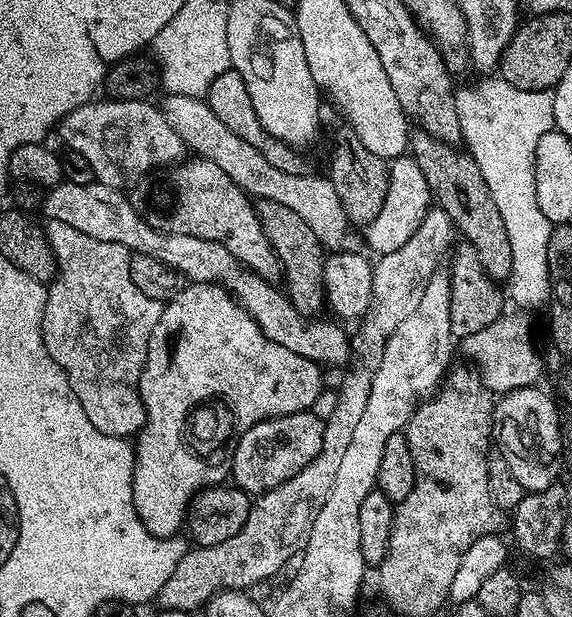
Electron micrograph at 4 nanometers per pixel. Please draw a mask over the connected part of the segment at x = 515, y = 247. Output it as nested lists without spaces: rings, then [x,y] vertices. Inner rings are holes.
[[[492,77],[485,87],[455,88],[456,108],[460,122],[460,138],[469,155],[478,165],[498,213],[502,213],[502,222],[506,225],[506,238],[510,241],[510,273],[506,280],[506,295],[511,302],[541,303],[549,299],[553,284],[550,282],[546,245],[550,245],[550,233],[554,224],[548,220],[546,213],[538,209],[538,195],[534,189],[534,153],[538,141],[547,131],[554,127],[554,101],[552,91],[523,91],[511,87],[499,77]]]

